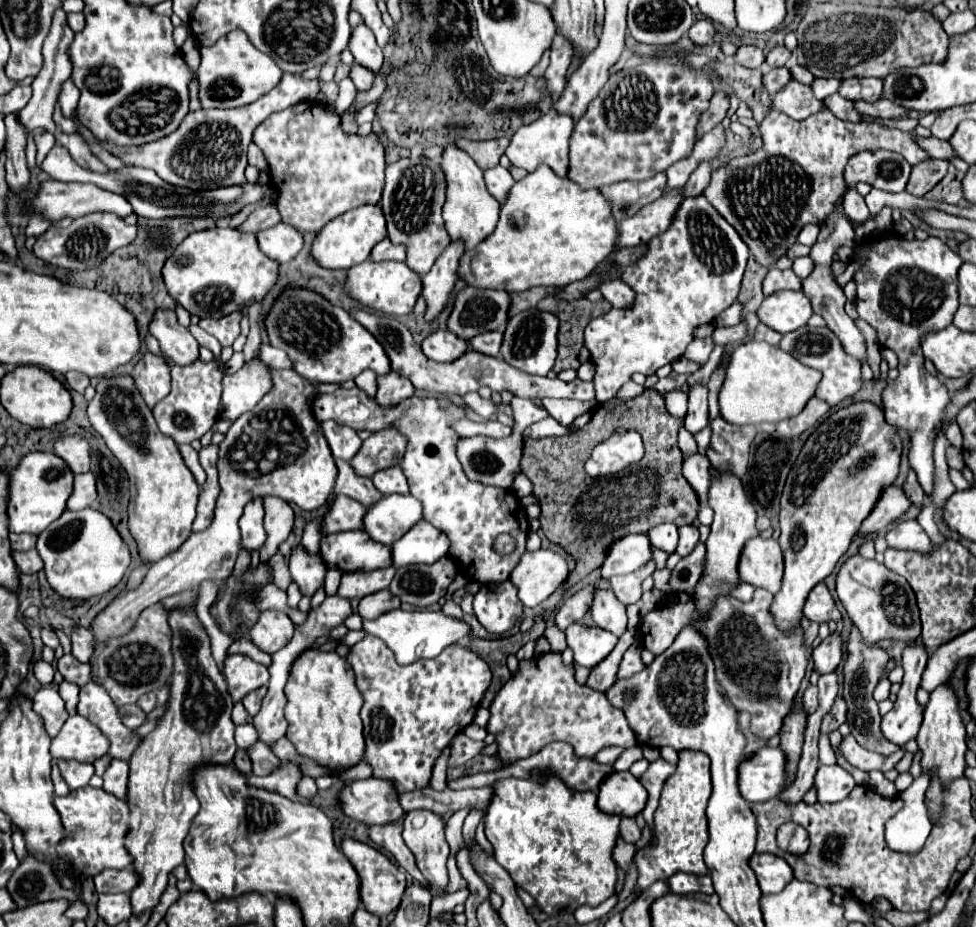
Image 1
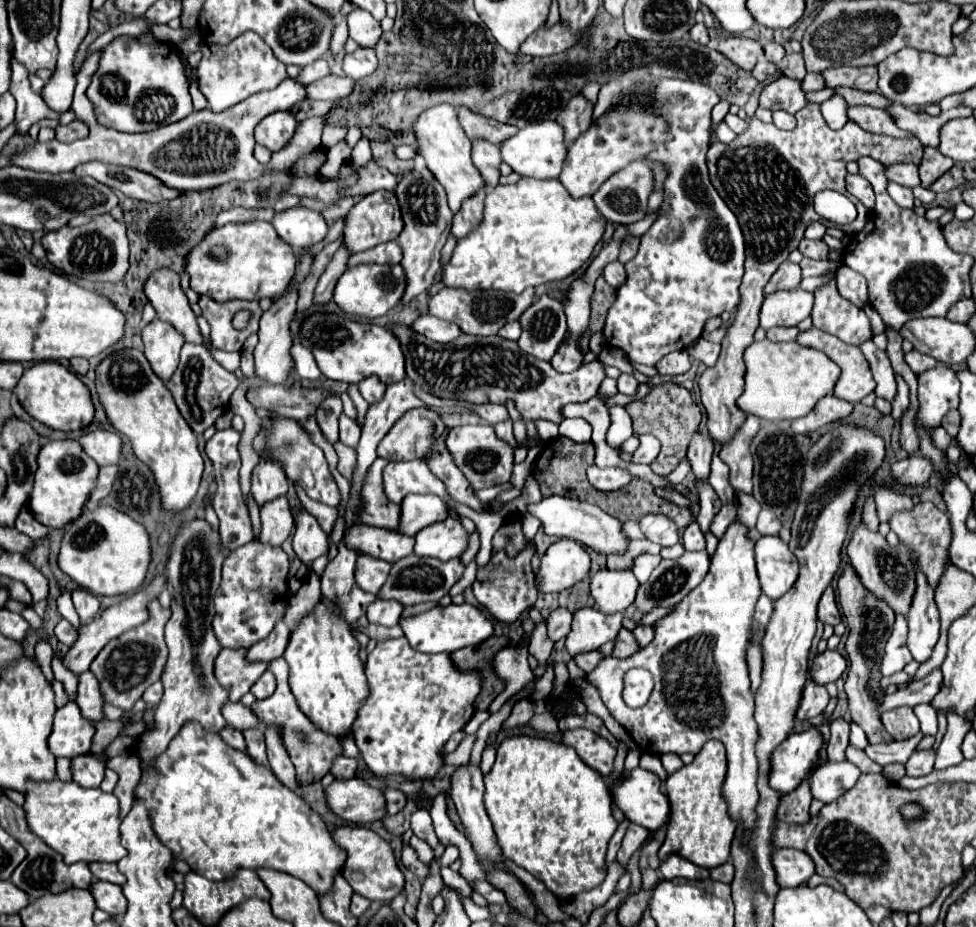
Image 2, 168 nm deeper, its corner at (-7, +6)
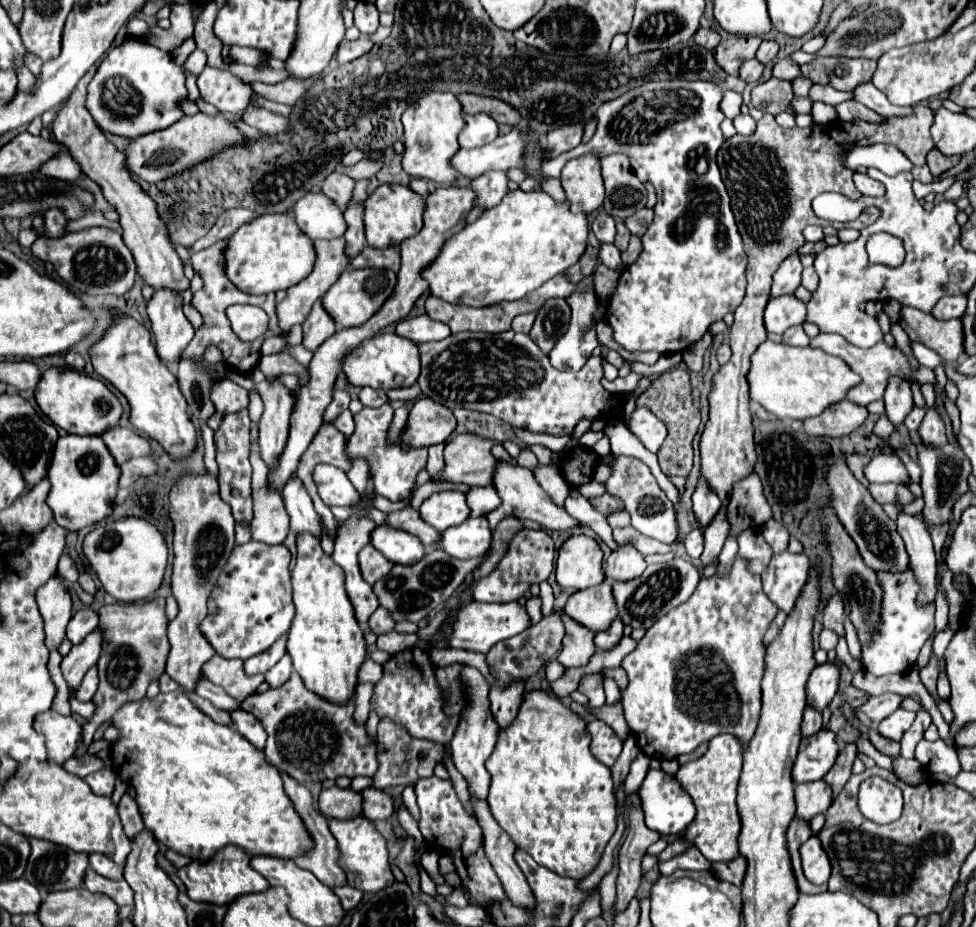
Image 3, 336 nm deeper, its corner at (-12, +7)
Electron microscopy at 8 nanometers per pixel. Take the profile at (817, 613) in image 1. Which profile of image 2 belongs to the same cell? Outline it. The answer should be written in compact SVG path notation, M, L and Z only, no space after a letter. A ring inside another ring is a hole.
M828 587L818 603L818 619L826 625L838 625L842 621L840 617L840 611L838 611L838 605L836 605L836 597L834 597L834 589Z

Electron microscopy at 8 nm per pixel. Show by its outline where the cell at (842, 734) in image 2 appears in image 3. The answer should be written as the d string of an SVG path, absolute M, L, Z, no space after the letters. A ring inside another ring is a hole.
M847 742L845 748L839 752L833 768L825 774L825 782L829 782L833 786L833 796L837 796L841 792L841 788L845 786L845 782L849 780L851 776L851 766L853 766L853 760L857 756L857 748L853 742Z

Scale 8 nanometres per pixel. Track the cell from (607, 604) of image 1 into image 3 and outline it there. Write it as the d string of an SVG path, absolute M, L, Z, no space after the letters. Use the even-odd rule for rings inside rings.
M619 546L605 564L605 576L607 580L615 582L615 580L635 580L637 576L641 576L641 572L645 572L645 560L643 556L631 546Z

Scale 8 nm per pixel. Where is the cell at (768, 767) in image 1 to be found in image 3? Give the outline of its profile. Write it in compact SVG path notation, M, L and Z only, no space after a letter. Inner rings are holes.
M827 728L819 730L813 736L803 738L797 760L793 764L793 782L799 784L821 780L835 764L837 754L839 754L837 738Z

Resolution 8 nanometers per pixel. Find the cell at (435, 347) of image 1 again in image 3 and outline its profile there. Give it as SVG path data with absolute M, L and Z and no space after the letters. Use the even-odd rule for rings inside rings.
M427 314L417 316L417 318L405 318L397 324L395 332L403 338L409 338L413 342L429 342L429 340L443 340L449 336L449 326L441 324L439 320L435 322Z

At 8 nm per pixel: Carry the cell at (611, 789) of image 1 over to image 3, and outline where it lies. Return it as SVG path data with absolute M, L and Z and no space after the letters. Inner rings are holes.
M649 770L641 788L639 788L639 798L641 798L641 808L645 812L645 824L647 828L659 832L661 836L667 834L683 834L685 828L691 824L695 818L695 806L691 802L691 796L681 788L681 784L675 780L675 776L659 770Z

